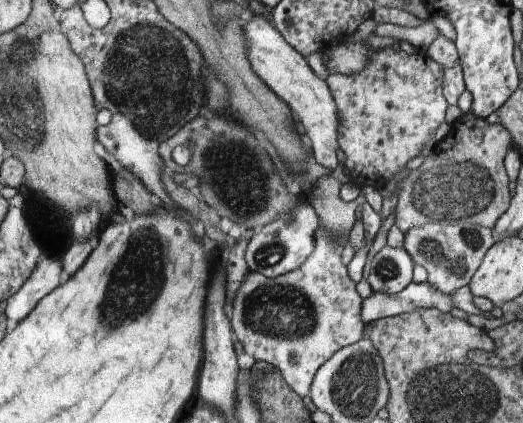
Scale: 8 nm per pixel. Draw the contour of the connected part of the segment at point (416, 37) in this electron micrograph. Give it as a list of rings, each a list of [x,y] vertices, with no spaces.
[[[427,18],[422,25],[418,27],[403,27],[393,25],[390,23],[377,23],[372,31],[375,36],[396,37],[399,41],[406,40],[416,50],[423,50],[439,36],[437,28],[433,25],[431,20]]]

